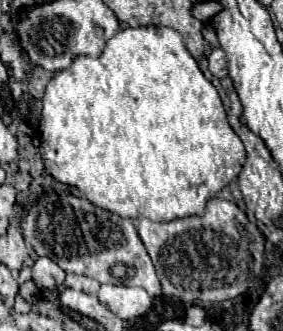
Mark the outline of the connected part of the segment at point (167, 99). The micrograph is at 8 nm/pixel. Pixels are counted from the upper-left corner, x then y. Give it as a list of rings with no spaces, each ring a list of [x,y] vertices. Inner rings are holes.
[[[141,25],[141,27],[119,29],[117,35],[107,41],[107,47],[99,57],[85,57],[85,55],[75,57],[71,67],[55,73],[55,77],[47,83],[47,89],[43,95],[43,111],[40,116],[41,147],[39,147],[39,151],[41,151],[43,163],[45,163],[45,171],[49,175],[53,175],[59,183],[77,187],[83,193],[83,197],[87,197],[93,205],[107,209],[111,213],[117,213],[121,217],[129,217],[129,219],[147,217],[151,221],[171,221],[171,219],[179,219],[179,217],[201,215],[205,211],[205,203],[211,197],[215,197],[233,177],[237,177],[245,163],[243,143],[235,135],[231,125],[227,123],[227,113],[223,109],[217,89],[201,73],[197,61],[191,57],[191,53],[185,47],[181,33],[171,27]]]

